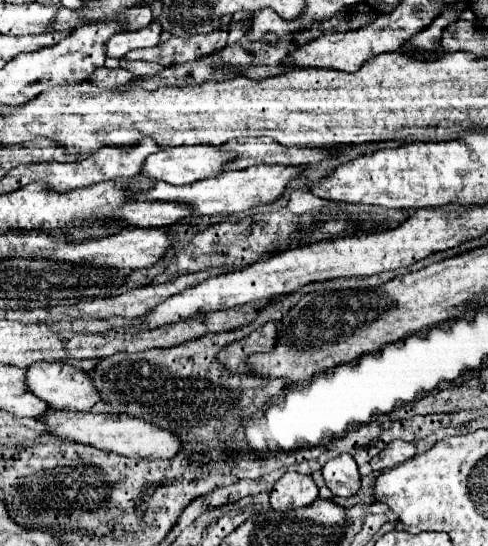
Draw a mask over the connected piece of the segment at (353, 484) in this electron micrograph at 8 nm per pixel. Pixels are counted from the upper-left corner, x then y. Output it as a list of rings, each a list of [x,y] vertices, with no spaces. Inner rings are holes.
[[[338,455],[322,467],[328,489],[338,497],[350,497],[360,489],[360,473],[352,455]]]

